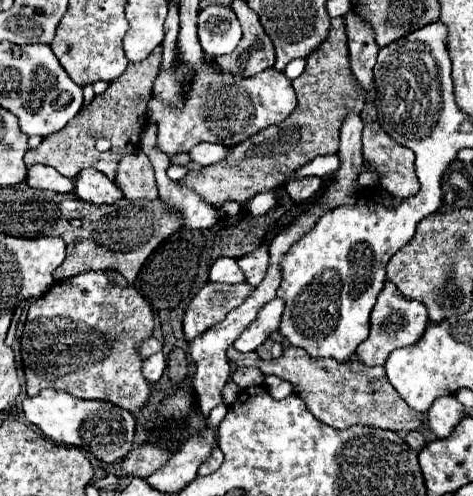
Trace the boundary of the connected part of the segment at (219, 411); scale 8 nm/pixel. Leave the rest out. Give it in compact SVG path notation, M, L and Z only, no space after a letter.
M225 403L217 405L217 407L215 407L207 417L207 427L211 427L211 429L216 432L219 423L221 423L223 417L225 417L225 413L227 413L227 405L225 405Z

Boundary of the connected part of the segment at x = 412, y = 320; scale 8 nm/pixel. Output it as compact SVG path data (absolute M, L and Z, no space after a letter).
M387 281L383 291L377 297L373 311L371 311L371 333L369 333L367 341L363 341L357 347L357 355L361 357L361 361L365 365L385 365L391 351L417 343L423 337L427 325L429 325L429 317L427 317L425 305L403 297L397 291L397 287Z

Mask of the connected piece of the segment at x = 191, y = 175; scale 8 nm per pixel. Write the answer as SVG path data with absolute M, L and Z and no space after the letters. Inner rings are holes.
M331 19L327 39L307 57L305 71L293 79L297 93L297 107L279 125L261 129L255 137L235 145L227 159L203 171L189 171L181 181L197 191L207 203L221 205L225 201L245 203L261 191L269 191L291 177L299 167L313 161L317 155L335 155L339 149L339 129L347 113L361 113L365 105L365 93L359 89L351 69L343 19Z

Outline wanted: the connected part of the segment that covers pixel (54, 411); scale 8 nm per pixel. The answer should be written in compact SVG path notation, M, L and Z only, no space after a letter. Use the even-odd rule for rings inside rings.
M43 389L35 397L25 397L23 413L51 441L69 447L83 447L85 451L91 451L105 467L107 465L111 467L119 463L123 457L127 457L133 445L133 435L135 435L133 415L105 401L87 401L87 399L77 399L59 389Z

